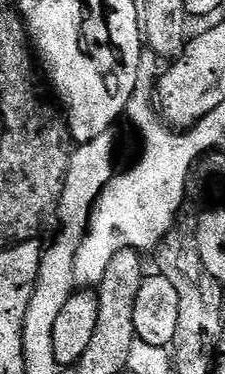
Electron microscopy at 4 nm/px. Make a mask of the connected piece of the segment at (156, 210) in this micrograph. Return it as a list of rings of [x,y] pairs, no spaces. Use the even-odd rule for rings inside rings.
[[[159,122],[144,126],[143,142],[132,150],[130,162],[114,173],[90,208],[86,230],[74,257],[74,285],[100,284],[108,263],[119,250],[150,251],[174,229],[187,164],[201,156],[199,144],[190,143],[193,132],[193,125],[183,131],[169,129]]]

